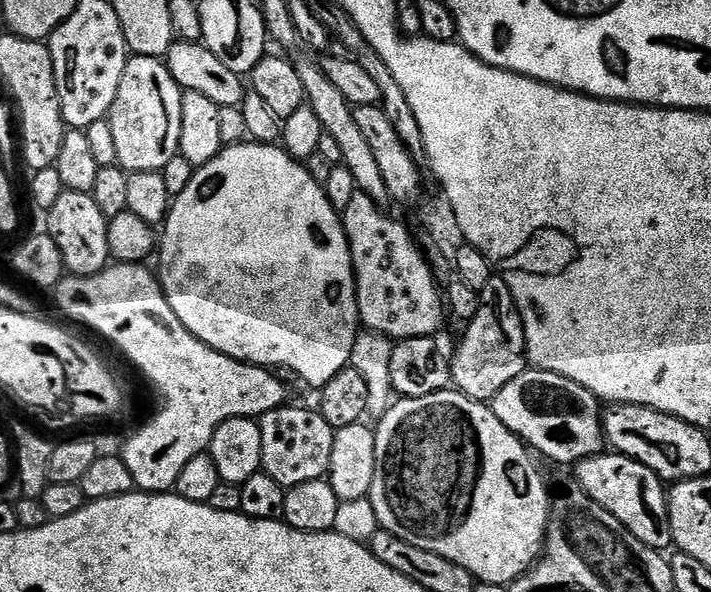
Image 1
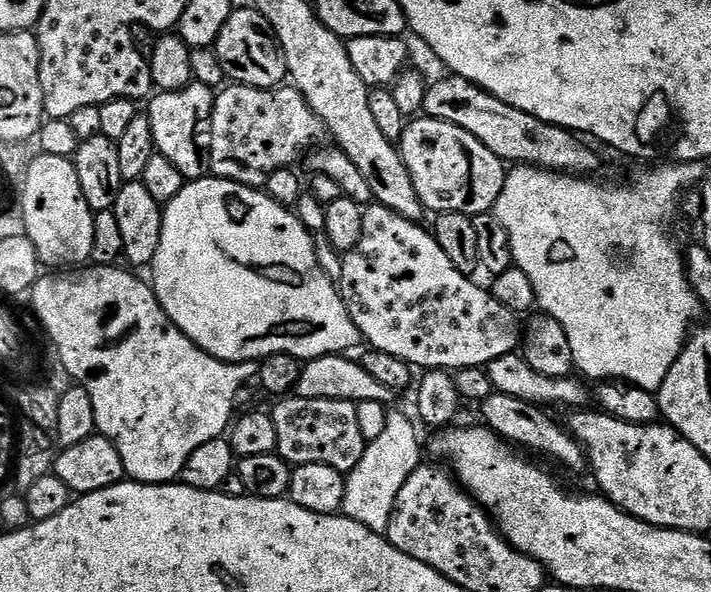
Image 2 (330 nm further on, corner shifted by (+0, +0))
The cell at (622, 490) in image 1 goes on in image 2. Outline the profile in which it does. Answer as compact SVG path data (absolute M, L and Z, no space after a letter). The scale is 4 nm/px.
M493 391L491 396L486 397L479 405L480 412L484 415L483 423L495 432L501 440L513 445L522 444L534 452L541 452L544 456L549 456L552 460L557 460L564 468L569 468L572 472L585 471L586 453L582 445L577 442L567 427L555 424L547 416L545 409L538 404L522 402L522 398L510 398L510 394L502 394Z

